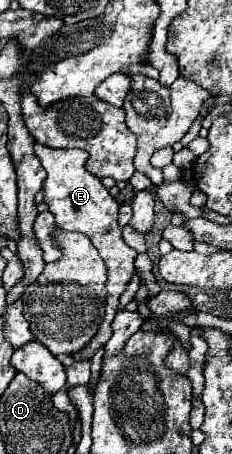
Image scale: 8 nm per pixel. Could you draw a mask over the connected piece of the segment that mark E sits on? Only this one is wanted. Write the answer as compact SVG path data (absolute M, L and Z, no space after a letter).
M36 143L34 153L48 173L48 179L44 181L44 203L50 207L50 213L54 213L56 227L62 229L62 231L80 231L86 237L90 237L92 245L98 249L98 255L102 257L106 269L108 269L108 281L106 281L108 293L106 293L104 321L102 321L98 333L84 345L84 349L80 349L78 353L72 353L74 361L90 361L92 355L100 347L104 347L106 341L112 335L110 325L112 325L112 319L118 311L118 299L132 279L136 251L132 247L128 247L122 239L122 229L118 227L118 221L116 221L118 219L118 203L108 193L108 189L100 183L100 179L96 179L94 175L90 175L86 171L86 167L84 167L86 157L88 157L86 151L80 151L80 149L46 149L46 147Z

